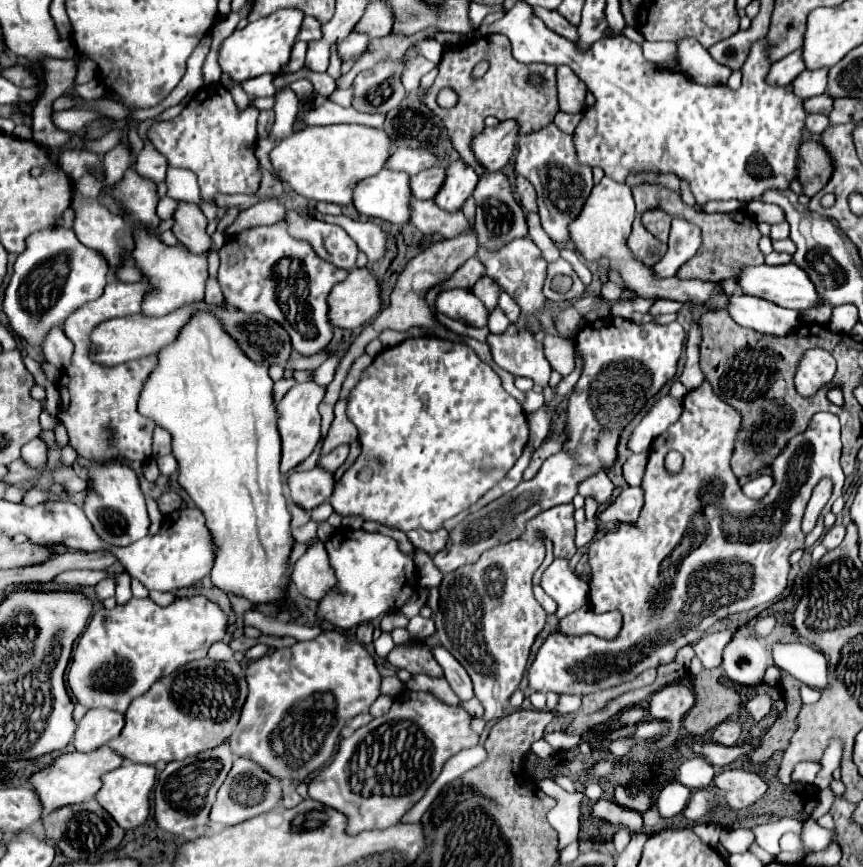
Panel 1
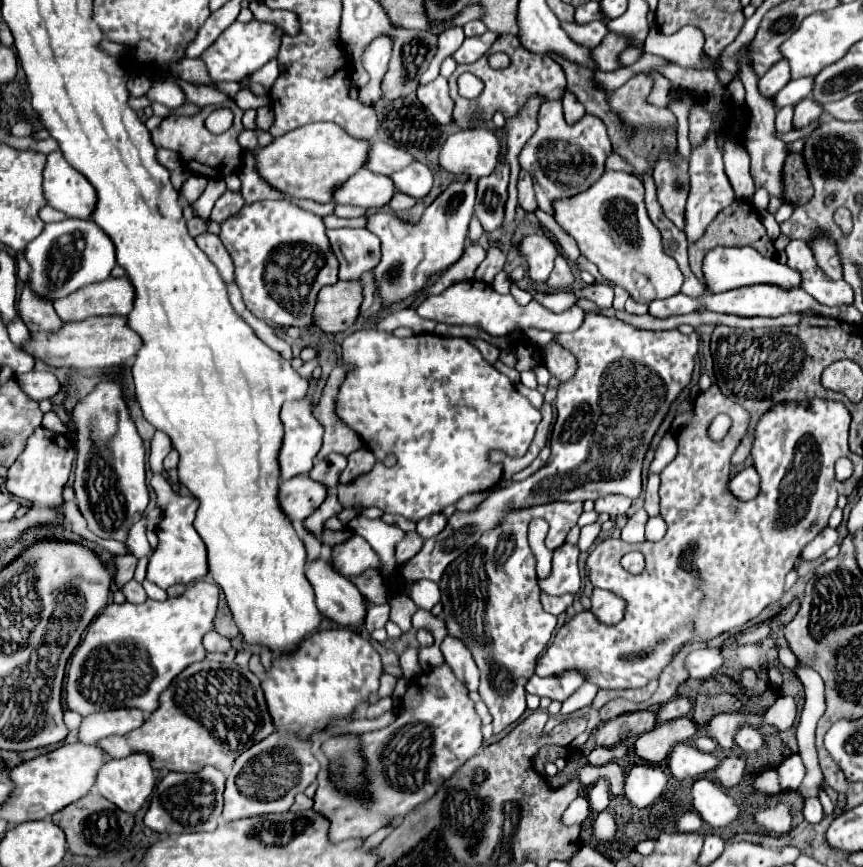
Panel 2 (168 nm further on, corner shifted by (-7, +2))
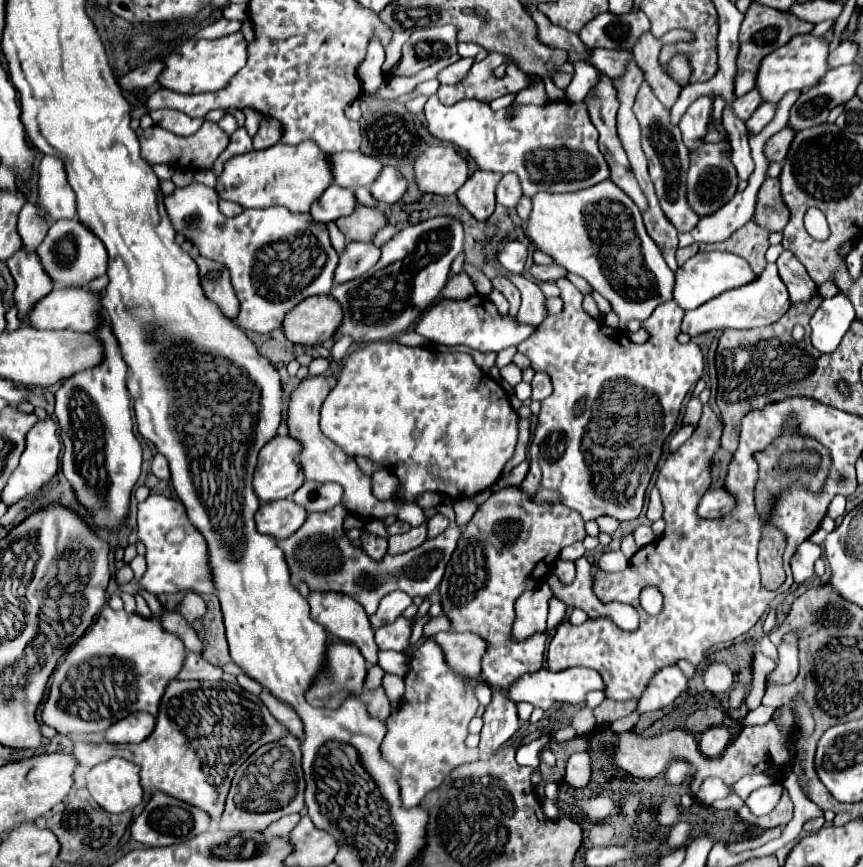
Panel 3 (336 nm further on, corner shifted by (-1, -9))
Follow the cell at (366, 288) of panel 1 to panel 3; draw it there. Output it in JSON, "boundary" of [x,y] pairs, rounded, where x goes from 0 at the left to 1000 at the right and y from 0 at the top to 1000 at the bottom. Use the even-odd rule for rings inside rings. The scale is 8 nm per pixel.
{"boundary":[[[384,340],[356,343],[335,363],[328,382],[335,393],[346,398],[367,398],[388,389],[397,370],[397,356]]]}

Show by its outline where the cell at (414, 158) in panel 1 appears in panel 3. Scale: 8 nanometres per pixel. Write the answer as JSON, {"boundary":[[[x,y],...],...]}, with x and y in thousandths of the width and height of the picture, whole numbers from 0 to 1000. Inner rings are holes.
{"boundary":[[[388,176],[384,179],[384,195],[388,200],[388,213],[414,218],[414,216],[430,216],[432,209],[441,202],[444,188],[425,181],[421,176]]]}

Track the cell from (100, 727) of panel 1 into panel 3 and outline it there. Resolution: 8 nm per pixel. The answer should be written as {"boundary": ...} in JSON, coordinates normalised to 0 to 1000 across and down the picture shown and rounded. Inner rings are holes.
{"boundary":[[[154,822],[147,825],[145,829],[131,834],[124,843],[122,843],[122,855],[124,857],[163,857],[166,852],[170,852],[175,848],[180,839],[180,827],[175,827],[173,822]]]}

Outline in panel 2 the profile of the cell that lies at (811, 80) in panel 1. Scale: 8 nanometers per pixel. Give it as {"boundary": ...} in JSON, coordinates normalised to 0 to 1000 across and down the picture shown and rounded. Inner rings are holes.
{"boundary":[[[926,90],[926,92],[917,92],[907,104],[903,104],[896,111],[896,122],[903,127],[907,122],[914,120],[926,120],[930,113],[935,113],[942,104],[942,90]]]}

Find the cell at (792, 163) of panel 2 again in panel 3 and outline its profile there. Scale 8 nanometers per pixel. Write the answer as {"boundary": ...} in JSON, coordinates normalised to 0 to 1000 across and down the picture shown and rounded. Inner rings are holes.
{"boundary":[[[891,204],[879,218],[877,241],[875,241],[875,257],[884,260],[889,266],[905,266],[914,257],[917,243],[907,232],[903,204]]]}

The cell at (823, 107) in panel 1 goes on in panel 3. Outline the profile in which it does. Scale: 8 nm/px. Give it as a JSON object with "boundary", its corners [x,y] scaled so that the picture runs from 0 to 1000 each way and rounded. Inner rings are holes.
{"boundary":[[[910,146],[910,149],[905,149],[903,153],[898,153],[898,156],[889,163],[889,167],[886,167],[889,181],[891,181],[893,186],[907,186],[910,179],[912,179],[914,167],[917,167],[917,163],[919,163],[919,158],[921,158],[921,151],[919,151],[917,146]]]}

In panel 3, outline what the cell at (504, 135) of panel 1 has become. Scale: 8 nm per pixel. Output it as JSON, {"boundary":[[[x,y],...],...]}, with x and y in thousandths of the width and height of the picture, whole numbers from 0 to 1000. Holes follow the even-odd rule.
{"boundary":[[[502,167],[483,181],[481,202],[490,223],[525,225],[546,204],[546,193],[525,167]]]}

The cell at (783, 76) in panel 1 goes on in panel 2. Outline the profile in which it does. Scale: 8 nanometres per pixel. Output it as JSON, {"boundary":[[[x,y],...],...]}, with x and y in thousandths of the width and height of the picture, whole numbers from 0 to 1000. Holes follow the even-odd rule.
{"boundary":[[[903,69],[884,90],[879,90],[879,108],[896,113],[914,95],[914,76],[910,69]]]}

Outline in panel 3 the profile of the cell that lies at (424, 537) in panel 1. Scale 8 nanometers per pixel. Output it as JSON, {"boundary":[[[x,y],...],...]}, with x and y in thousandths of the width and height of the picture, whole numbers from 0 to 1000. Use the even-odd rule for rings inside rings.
{"boundary":[[[504,594],[502,599],[497,599],[497,603],[495,603],[495,622],[502,622],[502,619],[511,617],[516,612],[518,603],[520,603],[520,599],[516,594]]]}

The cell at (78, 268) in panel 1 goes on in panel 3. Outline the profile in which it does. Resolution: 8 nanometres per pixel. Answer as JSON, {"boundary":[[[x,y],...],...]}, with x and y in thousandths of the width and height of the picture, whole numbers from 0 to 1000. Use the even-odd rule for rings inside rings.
{"boundary":[[[89,253],[64,255],[41,292],[45,294],[50,313],[61,322],[61,326],[73,326],[73,331],[98,331],[124,315],[126,296],[122,283]]]}

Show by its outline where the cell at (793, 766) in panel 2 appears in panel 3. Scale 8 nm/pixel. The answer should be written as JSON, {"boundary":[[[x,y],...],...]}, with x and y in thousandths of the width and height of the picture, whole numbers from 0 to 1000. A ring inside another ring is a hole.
{"boundary":[[[896,903],[896,905],[879,908],[877,912],[873,912],[863,926],[875,940],[886,940],[903,926],[905,917],[907,917],[907,908],[903,903]]]}

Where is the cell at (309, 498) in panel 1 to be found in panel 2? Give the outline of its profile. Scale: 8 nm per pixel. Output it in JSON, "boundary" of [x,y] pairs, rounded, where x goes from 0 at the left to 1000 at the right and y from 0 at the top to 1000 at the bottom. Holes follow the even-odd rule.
{"boundary":[[[344,549],[323,558],[323,584],[337,602],[351,602],[379,574],[379,563],[356,549]]]}

